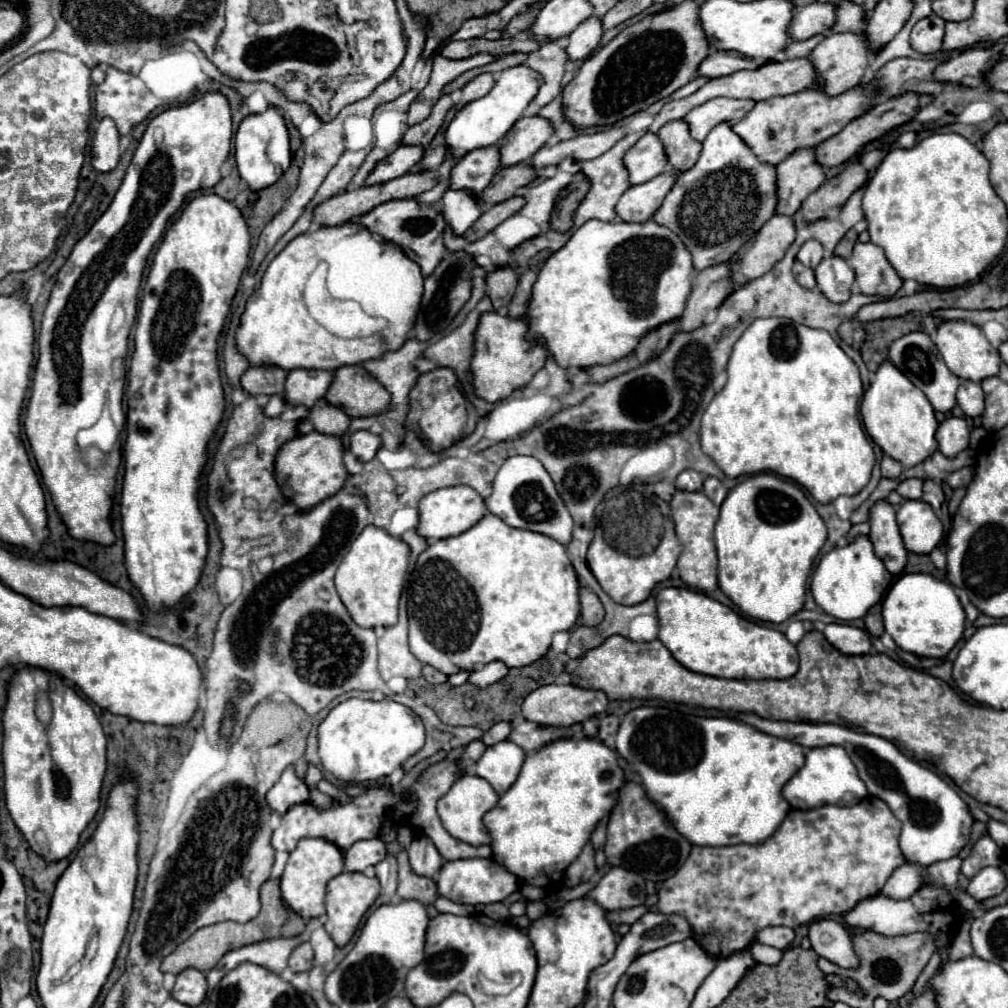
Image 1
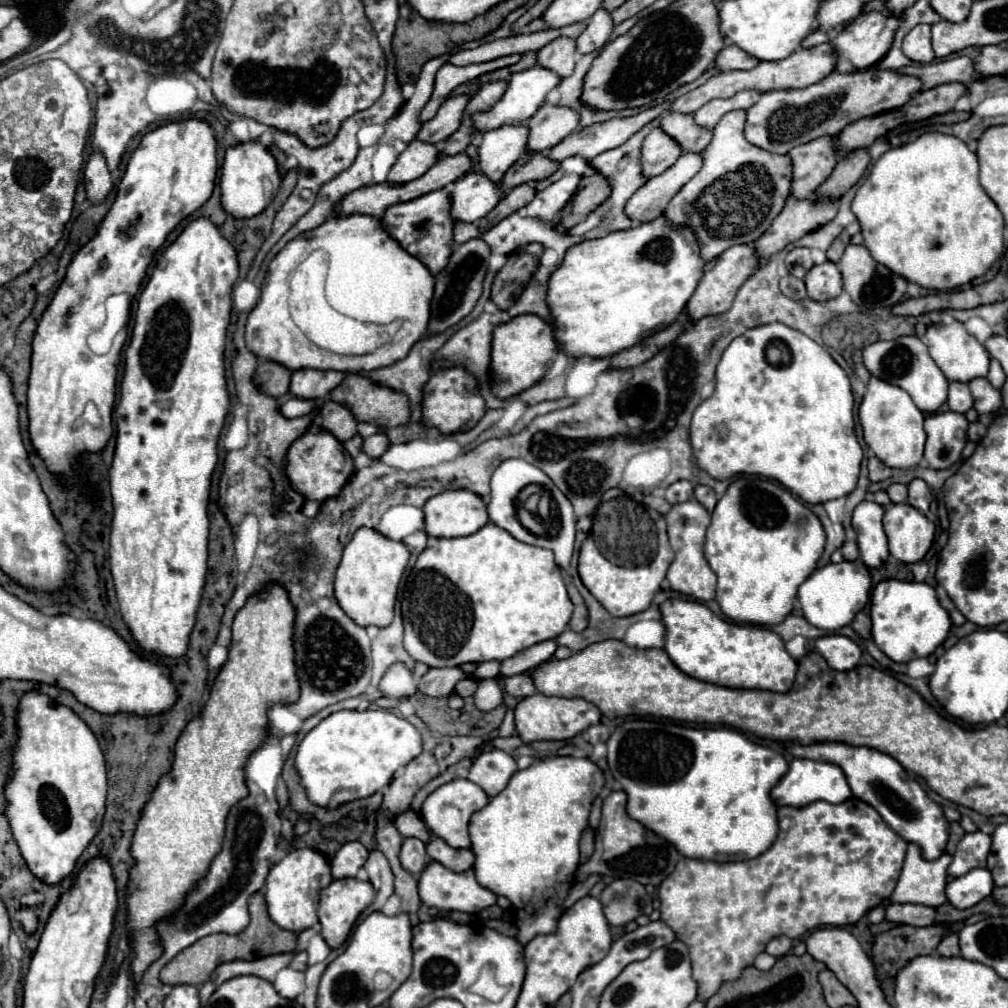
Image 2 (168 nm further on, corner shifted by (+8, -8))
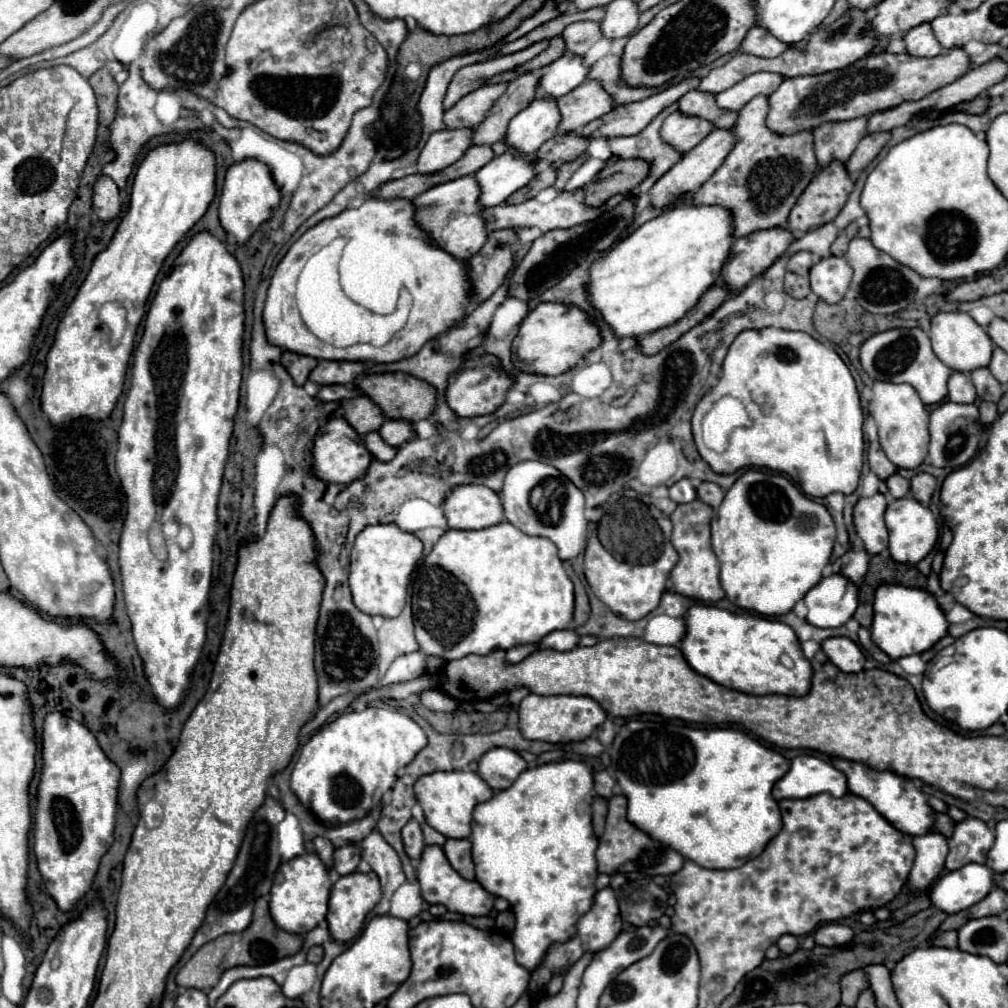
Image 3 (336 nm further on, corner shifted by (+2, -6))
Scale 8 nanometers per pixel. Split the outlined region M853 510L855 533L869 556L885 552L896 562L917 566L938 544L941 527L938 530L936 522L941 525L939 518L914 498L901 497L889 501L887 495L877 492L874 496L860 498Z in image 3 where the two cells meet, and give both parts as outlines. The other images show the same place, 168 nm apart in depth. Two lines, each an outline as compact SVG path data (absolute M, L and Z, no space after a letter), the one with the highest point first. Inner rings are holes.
M877 492L874 496L863 496L854 506L855 533L869 556L888 553L889 534L885 522L888 501L887 495Z
M901 497L890 500L885 512L886 528L889 534L889 556L896 562L909 563L917 566L919 561L930 553L938 544L941 527L938 530L939 518L932 513L928 506L922 505L914 498Z

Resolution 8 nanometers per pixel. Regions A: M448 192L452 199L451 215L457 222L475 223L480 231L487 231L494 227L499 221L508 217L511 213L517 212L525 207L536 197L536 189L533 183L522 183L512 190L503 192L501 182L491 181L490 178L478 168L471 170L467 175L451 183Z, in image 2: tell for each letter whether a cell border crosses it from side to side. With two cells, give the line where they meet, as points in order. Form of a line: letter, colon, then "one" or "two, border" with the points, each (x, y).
A: two, border (505, 192), (484, 216), (474, 222)

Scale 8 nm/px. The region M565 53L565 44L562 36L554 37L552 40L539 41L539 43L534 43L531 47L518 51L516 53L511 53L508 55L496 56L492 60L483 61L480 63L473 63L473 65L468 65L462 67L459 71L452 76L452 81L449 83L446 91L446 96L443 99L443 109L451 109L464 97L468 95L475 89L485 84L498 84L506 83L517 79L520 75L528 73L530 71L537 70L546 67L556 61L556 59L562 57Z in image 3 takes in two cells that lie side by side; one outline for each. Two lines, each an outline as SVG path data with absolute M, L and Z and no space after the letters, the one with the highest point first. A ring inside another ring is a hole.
M562 36L554 37L552 40L549 40L549 45L536 55L530 61L524 63L523 65L519 65L519 67L515 67L511 71L506 71L505 73L500 73L499 75L493 75L490 80L486 80L486 84L498 84L498 83L506 83L517 79L520 75L524 75L524 73L528 73L530 71L537 70L539 71L541 68L546 67L546 65L550 65L556 61L556 59L562 57L565 53L565 44Z
M549 40L539 41L539 43L534 43L522 51L496 56L492 60L462 67L452 76L452 81L447 87L446 96L443 99L443 109L447 110L454 107L464 95L484 86L486 80L490 80L493 75L511 71L515 67L530 61L544 51L548 45Z

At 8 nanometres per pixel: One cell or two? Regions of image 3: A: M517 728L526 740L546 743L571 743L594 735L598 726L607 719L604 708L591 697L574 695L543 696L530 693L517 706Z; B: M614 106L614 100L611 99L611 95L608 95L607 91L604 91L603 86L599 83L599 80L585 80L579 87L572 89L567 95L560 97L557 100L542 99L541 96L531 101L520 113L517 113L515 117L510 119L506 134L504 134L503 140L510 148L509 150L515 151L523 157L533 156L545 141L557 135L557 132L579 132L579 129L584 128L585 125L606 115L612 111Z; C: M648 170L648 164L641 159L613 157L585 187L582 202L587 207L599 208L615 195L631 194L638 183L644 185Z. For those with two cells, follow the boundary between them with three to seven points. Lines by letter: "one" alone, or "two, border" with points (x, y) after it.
A: one
B: two, border (556, 100), (559, 112), (557, 131)
C: one

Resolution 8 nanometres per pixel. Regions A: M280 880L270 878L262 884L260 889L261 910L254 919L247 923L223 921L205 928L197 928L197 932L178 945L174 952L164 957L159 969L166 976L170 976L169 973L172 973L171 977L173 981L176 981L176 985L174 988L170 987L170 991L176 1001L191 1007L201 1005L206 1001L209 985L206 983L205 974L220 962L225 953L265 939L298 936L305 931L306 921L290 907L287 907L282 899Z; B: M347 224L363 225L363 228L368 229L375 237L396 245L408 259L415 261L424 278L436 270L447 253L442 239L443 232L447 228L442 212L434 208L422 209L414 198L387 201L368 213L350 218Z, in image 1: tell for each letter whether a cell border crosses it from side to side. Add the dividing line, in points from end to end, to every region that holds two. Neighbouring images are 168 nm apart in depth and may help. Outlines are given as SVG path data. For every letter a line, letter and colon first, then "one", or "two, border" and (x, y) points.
A: two, border (205, 973), (197, 968), (189, 967), (184, 968), (173, 978)
B: one

